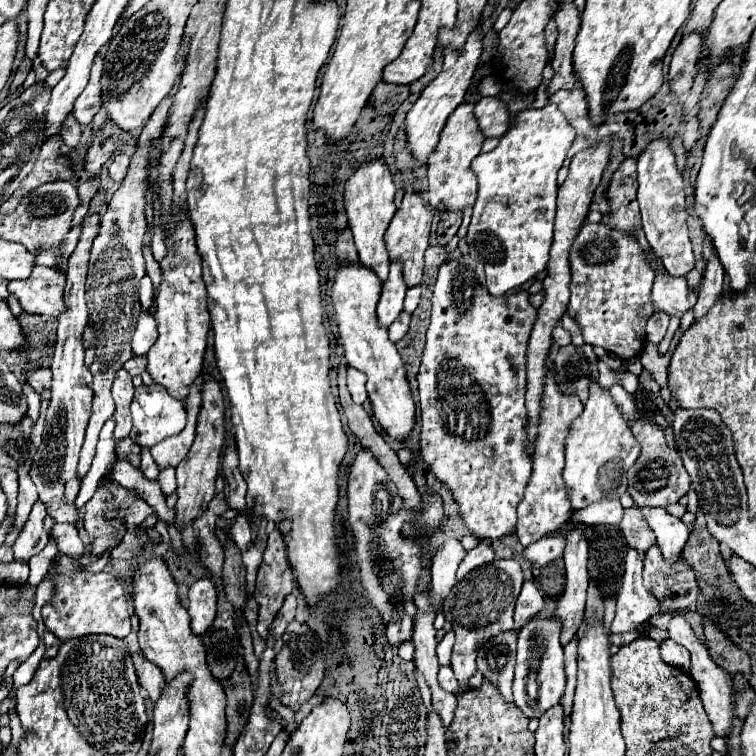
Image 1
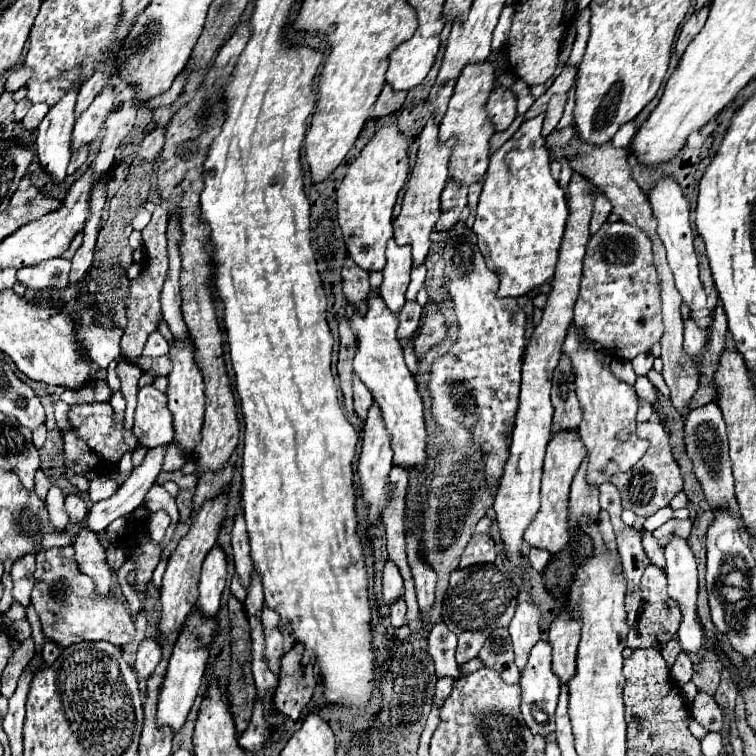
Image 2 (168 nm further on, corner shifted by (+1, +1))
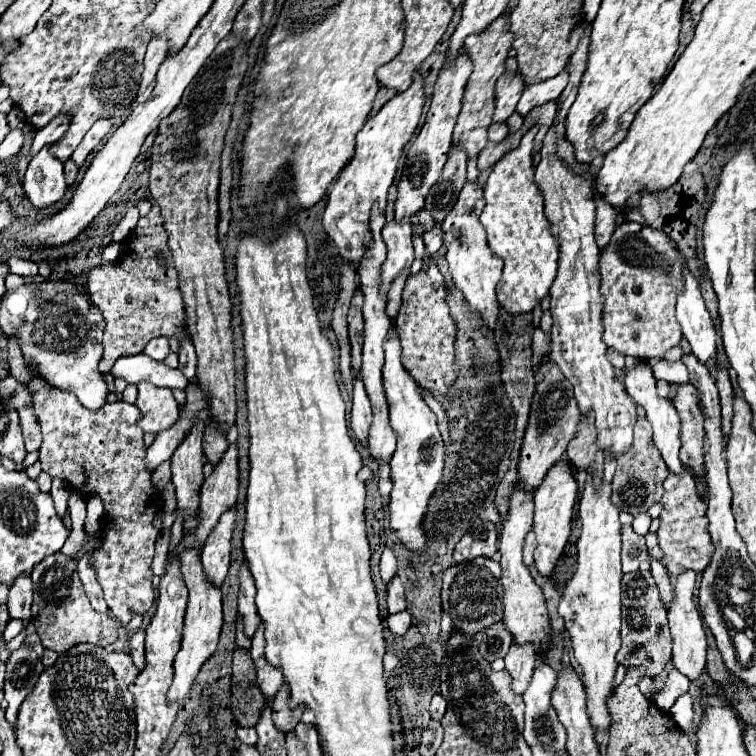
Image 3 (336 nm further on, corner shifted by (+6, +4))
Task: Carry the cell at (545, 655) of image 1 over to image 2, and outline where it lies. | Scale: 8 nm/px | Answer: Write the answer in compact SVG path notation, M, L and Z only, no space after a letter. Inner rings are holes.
M538 641L532 649L530 649L530 655L528 655L528 663L524 665L522 669L522 675L520 675L520 689L522 689L522 701L520 701L520 711L524 715L524 721L526 725L538 733L538 735L548 735L554 731L554 709L556 709L556 703L558 703L558 693L560 693L560 679L558 675L554 675L552 671L552 647L546 643L546 641ZM540 709L546 713L548 721L544 723L538 723L534 719L534 711Z

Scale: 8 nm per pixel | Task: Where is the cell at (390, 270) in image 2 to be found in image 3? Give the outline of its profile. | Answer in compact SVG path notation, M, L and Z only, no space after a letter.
M393 220L383 228L383 240L387 244L387 260L381 268L381 294L387 294L393 278L411 266L413 262L413 242L411 242L413 222Z

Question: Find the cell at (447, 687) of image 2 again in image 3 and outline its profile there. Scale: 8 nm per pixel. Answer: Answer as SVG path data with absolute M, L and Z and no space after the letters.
M435 694L433 700L431 700L431 718L433 720L441 720L443 714L445 714L445 710L447 710L447 702L443 700L441 694Z

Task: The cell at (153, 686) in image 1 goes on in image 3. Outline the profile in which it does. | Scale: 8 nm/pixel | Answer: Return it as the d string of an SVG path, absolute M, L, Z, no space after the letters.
M137 630L137 634L129 640L129 646L131 646L131 658L133 658L133 664L143 670L145 666L145 646L143 646L143 634L145 630Z

